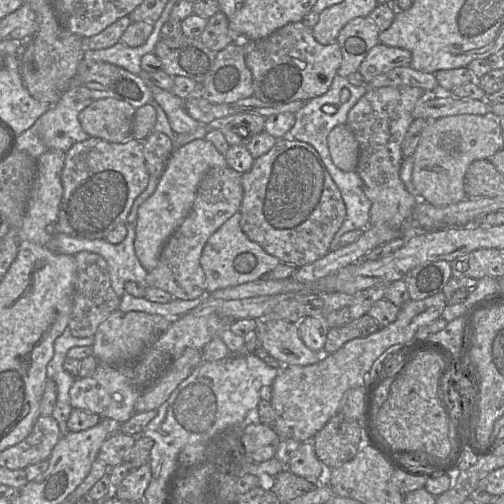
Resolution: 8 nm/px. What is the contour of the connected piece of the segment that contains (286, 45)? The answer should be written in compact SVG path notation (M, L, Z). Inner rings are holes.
M302 22L289 23L268 37L244 42L247 68L253 77L253 93L268 104L308 101L325 94L342 63L342 53L336 43L322 45L315 40L311 28Z

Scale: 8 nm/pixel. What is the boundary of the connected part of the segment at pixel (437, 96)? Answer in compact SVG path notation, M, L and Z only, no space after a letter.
M439 86L434 92L426 92L418 101L413 119L435 120L461 114L490 115L490 107L488 101L454 97Z

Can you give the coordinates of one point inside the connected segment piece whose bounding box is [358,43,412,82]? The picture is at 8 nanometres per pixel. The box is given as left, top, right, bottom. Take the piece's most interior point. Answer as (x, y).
(381, 59)

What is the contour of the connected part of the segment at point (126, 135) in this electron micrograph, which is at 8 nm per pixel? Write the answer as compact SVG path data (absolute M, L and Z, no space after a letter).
M116 98L92 101L79 114L82 129L90 136L111 143L125 143L133 138L133 119L136 109Z

